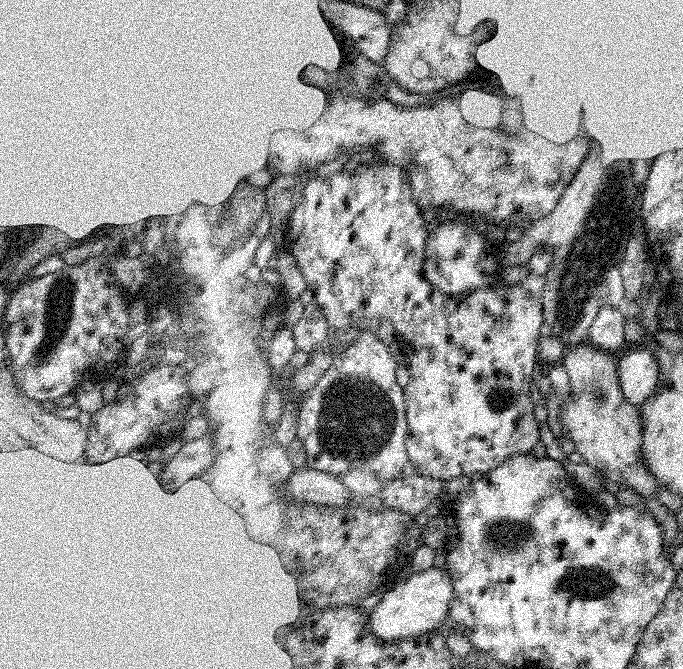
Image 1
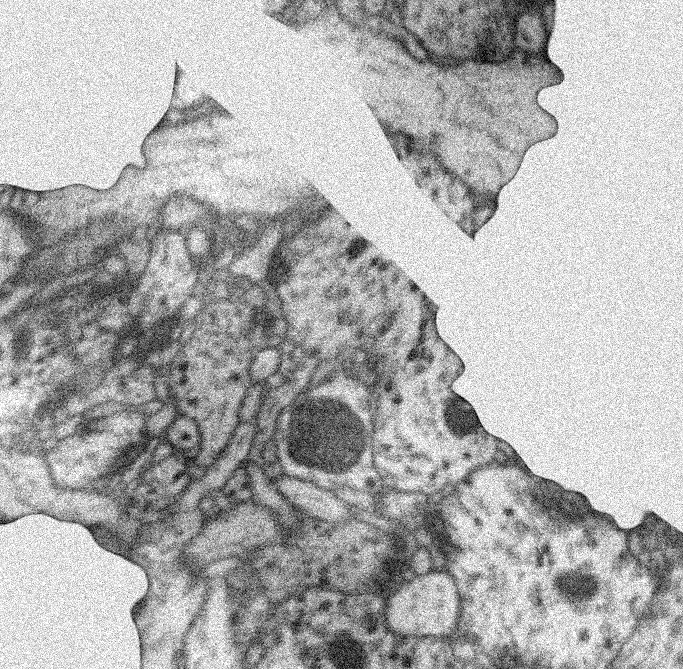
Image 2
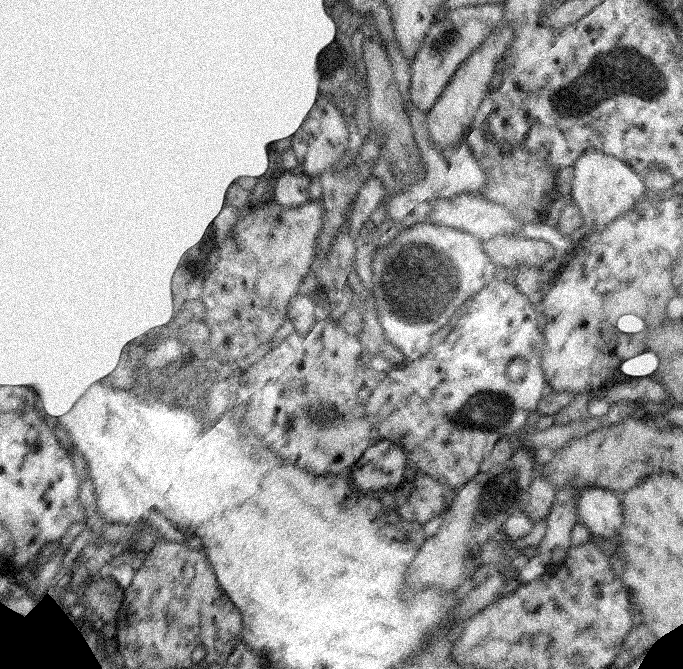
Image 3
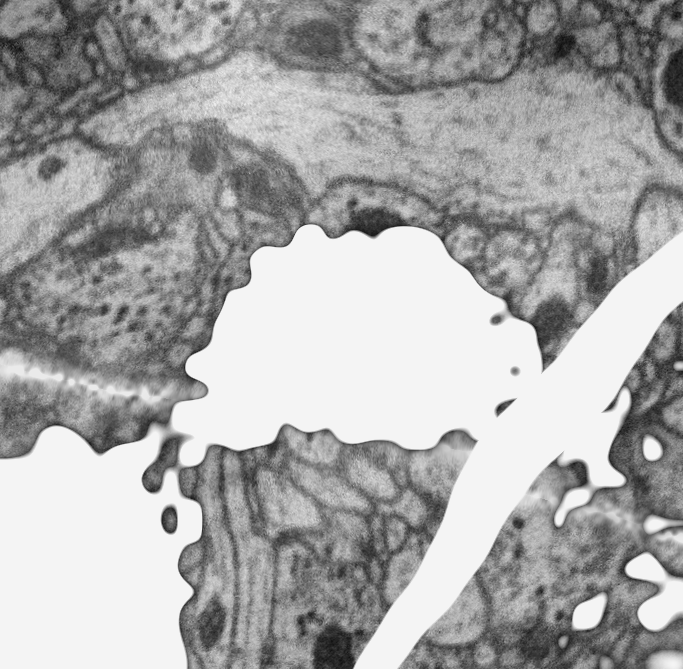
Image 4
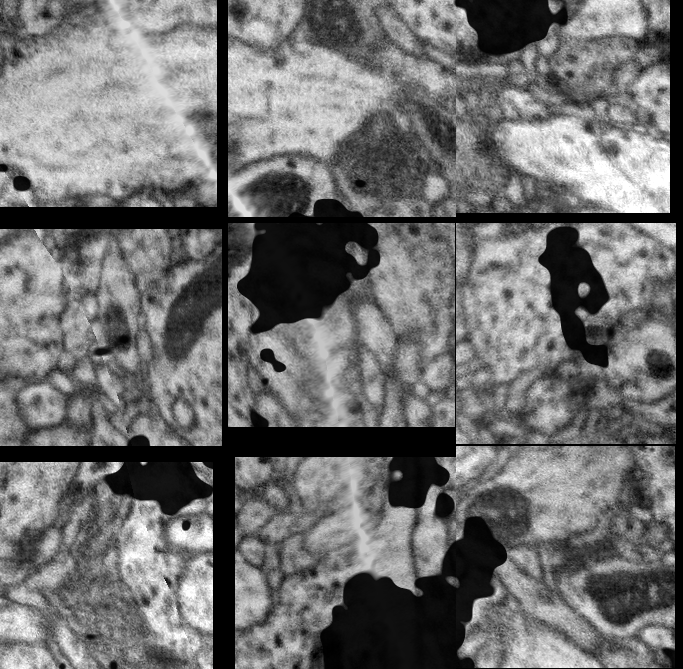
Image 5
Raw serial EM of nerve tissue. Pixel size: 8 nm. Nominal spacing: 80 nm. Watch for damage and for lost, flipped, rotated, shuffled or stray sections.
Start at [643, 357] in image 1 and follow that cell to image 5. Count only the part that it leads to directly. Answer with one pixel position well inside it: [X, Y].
[42, 406]

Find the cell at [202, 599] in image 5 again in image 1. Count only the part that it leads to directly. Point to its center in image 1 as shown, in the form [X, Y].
[417, 605]

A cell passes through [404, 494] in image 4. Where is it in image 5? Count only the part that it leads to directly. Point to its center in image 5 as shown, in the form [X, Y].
[199, 533]

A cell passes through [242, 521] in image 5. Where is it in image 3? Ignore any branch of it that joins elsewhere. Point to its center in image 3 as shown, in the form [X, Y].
[504, 249]

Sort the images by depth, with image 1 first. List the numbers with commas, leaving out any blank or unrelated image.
1, 2, 3, 4, 5

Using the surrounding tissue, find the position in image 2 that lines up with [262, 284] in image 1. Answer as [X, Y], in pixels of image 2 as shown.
[238, 310]

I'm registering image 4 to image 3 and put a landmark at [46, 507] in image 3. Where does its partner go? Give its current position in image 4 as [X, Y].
[208, 8]

